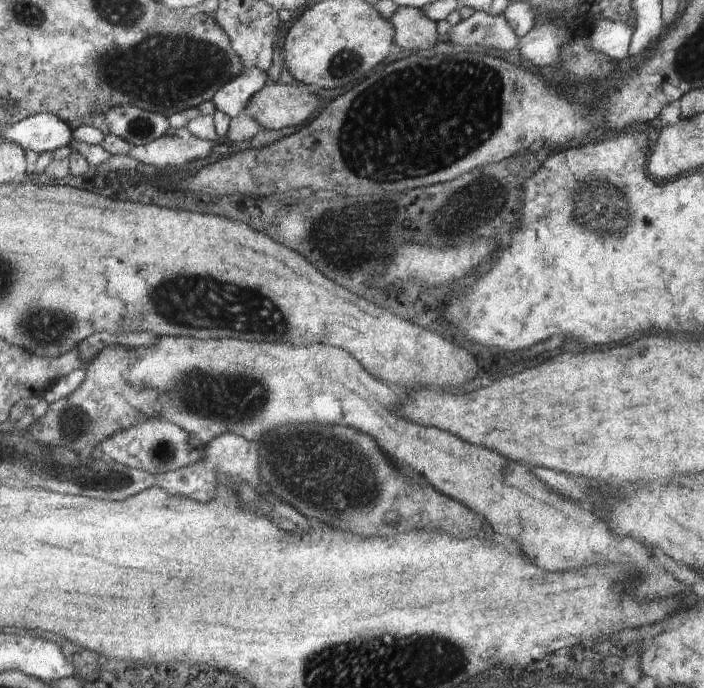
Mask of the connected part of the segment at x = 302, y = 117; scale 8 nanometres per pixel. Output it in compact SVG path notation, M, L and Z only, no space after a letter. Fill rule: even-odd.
M269 83L261 92L251 98L245 112L261 126L269 130L283 130L305 124L319 108L319 98L309 90L309 85L281 85Z

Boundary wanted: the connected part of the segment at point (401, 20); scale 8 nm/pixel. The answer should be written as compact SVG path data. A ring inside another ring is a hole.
M399 7L390 21L396 28L396 44L401 50L429 50L442 46L437 23L423 8Z

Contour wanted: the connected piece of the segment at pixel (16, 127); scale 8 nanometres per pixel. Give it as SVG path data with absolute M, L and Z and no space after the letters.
M37 113L18 123L5 125L1 140L21 145L26 151L53 152L70 144L73 130L49 113Z

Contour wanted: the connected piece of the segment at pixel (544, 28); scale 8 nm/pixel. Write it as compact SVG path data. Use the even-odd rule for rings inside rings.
M558 21L531 27L527 34L518 39L517 54L531 64L533 68L549 68L557 62L559 46L567 42L569 36L566 27Z

